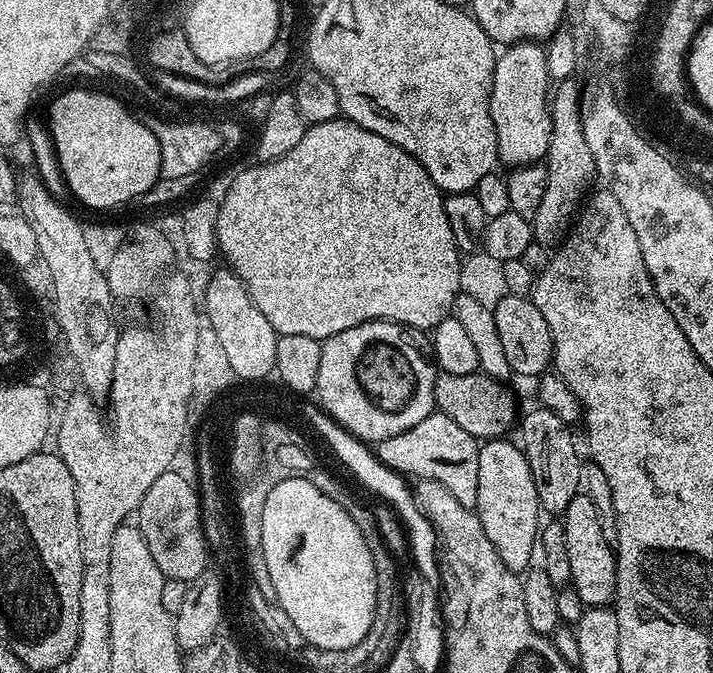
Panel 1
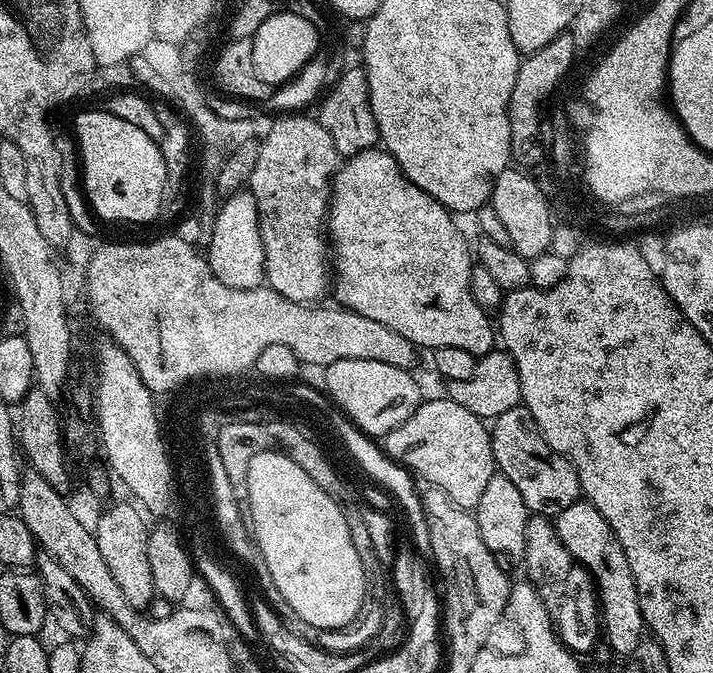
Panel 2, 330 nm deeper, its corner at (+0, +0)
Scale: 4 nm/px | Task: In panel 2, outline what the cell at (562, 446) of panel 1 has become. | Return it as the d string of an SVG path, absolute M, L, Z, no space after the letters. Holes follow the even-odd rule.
M518 407L506 410L498 419L491 421L492 459L499 475L514 482L522 502L526 502L529 513L555 518L559 512L566 510L575 500L581 499L580 483L574 466L562 454L548 445L546 438L538 430L530 410Z

